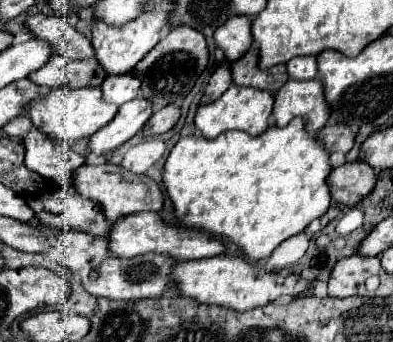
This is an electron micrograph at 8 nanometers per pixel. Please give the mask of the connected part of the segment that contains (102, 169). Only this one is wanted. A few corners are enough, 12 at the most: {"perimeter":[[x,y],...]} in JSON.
{"perimeter":[[82,165],[76,191],[114,223],[162,209],[162,191],[120,165]]}

